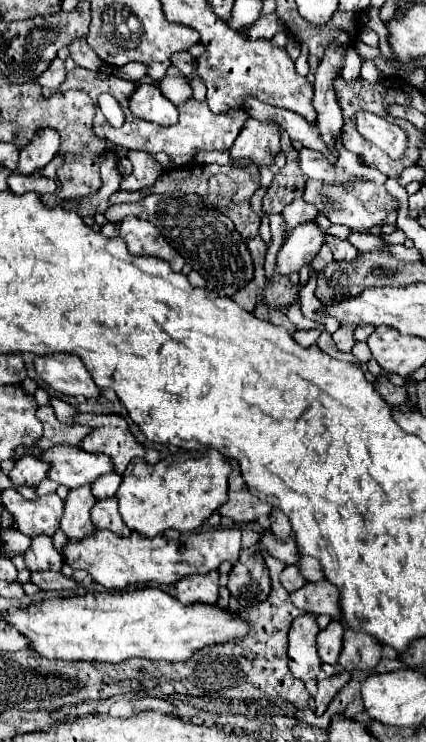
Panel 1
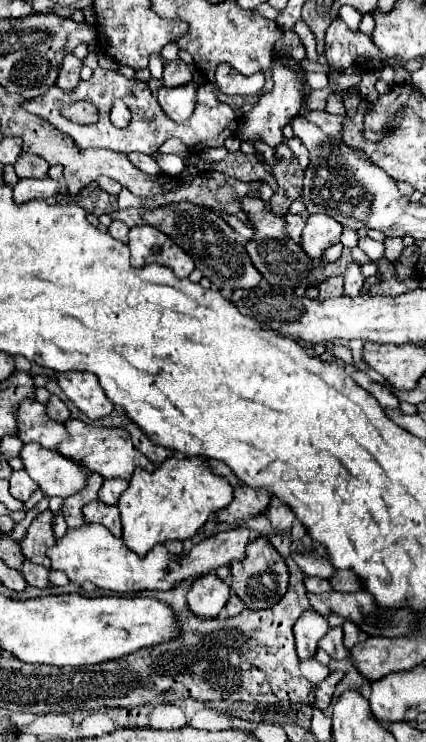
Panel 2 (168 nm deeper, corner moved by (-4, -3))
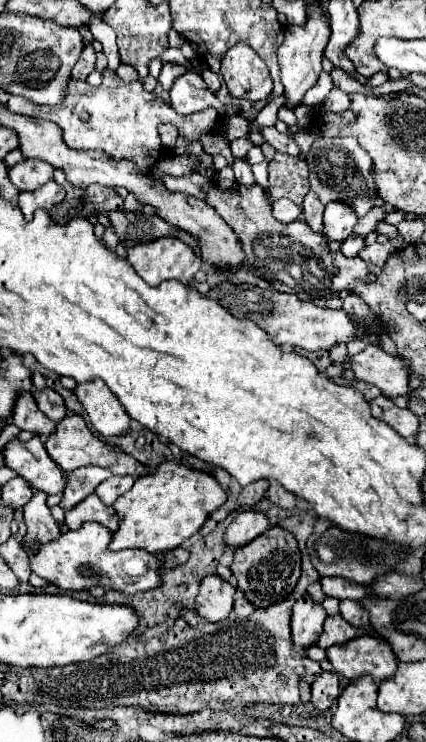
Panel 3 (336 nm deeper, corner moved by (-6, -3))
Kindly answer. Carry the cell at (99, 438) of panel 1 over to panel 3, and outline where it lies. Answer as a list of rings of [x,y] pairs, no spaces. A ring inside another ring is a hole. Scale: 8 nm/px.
[[[67,414],[63,420],[59,420],[55,432],[45,442],[47,442],[45,446],[47,446],[47,452],[49,452],[51,460],[57,462],[57,466],[61,470],[65,470],[65,472],[71,472],[71,470],[75,470],[79,466],[95,464],[95,466],[103,466],[103,468],[111,470],[113,474],[121,474],[121,476],[135,474],[139,478],[139,476],[147,474],[147,468],[141,462],[137,462],[135,458],[131,458],[129,454],[125,454],[125,452],[121,452],[117,448],[111,448],[103,440],[95,438],[95,434],[87,428],[85,420],[79,414]]]

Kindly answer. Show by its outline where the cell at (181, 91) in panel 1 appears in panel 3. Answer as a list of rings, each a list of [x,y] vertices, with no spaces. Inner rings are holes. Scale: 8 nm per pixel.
[[[165,62],[163,64],[163,70],[161,70],[161,74],[159,74],[159,82],[161,82],[161,86],[165,88],[165,90],[171,90],[171,86],[173,86],[173,82],[181,76],[181,74],[185,74],[187,70],[183,68],[183,66],[179,66],[179,64],[171,64],[171,62]]]

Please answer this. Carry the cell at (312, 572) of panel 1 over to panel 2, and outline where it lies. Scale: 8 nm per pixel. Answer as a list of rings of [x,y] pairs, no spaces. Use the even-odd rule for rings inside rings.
[[[335,570],[335,576],[329,578],[329,584],[335,592],[357,592],[361,584],[351,570]]]

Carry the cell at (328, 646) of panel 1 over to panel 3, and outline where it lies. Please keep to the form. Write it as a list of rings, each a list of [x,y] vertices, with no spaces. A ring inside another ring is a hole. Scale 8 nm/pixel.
[[[335,614],[335,616],[329,616],[323,624],[323,634],[319,636],[319,640],[315,642],[319,648],[329,648],[333,644],[345,644],[347,640],[353,640],[361,634],[373,634],[377,638],[383,638],[379,636],[379,632],[375,632],[369,624],[369,628],[355,628],[351,624],[347,624],[347,620],[343,620],[343,616]]]

